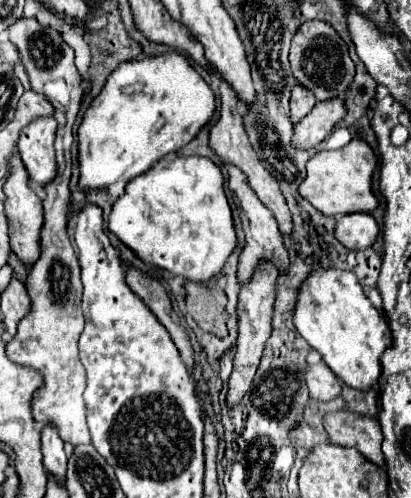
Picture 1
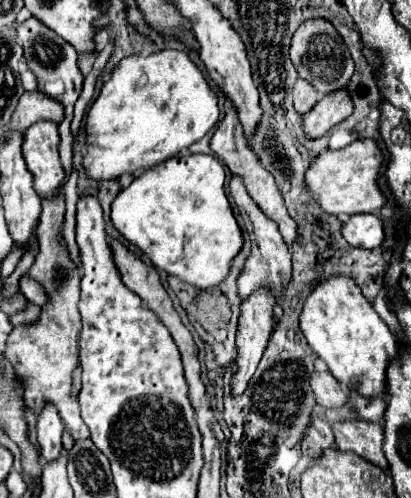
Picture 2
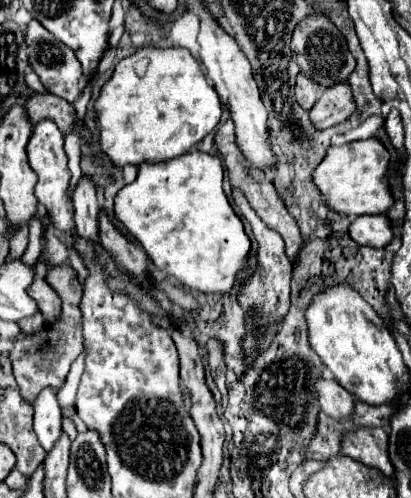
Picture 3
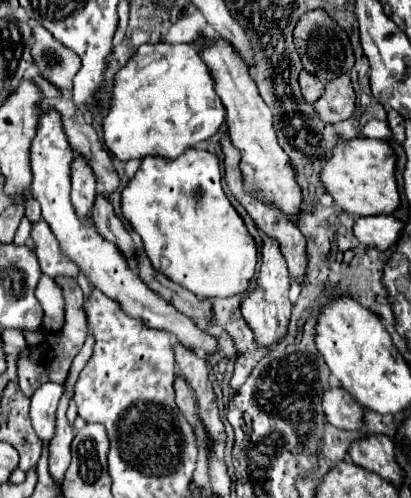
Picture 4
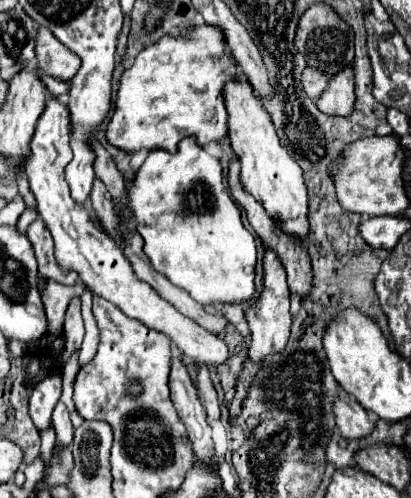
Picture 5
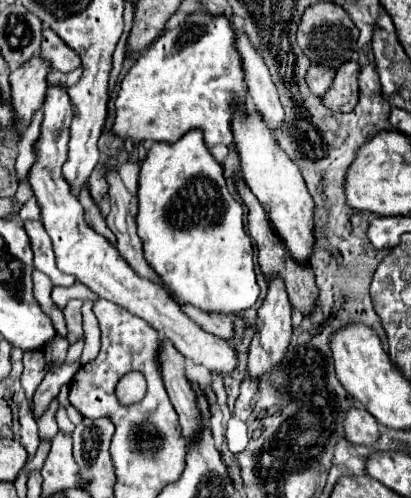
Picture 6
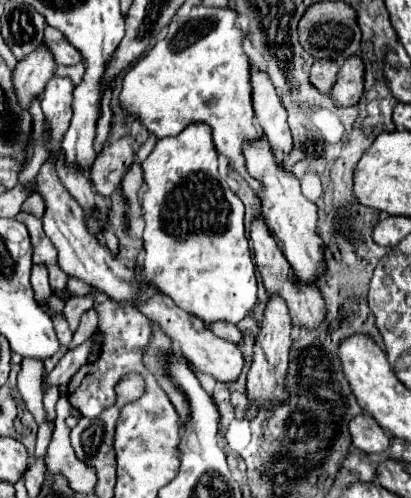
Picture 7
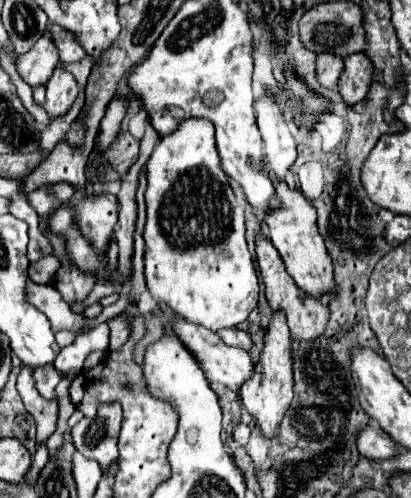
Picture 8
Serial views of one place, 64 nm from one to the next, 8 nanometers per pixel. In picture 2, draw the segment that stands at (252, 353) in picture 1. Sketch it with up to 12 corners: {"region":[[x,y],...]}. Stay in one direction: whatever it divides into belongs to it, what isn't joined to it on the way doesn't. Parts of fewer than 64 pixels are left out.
{"region":[[274,300],[242,302],[232,392],[242,394],[272,332]]}

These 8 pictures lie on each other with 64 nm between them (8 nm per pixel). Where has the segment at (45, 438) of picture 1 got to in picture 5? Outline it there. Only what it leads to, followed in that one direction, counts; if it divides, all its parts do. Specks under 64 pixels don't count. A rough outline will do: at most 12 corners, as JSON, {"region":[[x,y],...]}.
{"region":[[62,374],[34,386],[30,416],[38,430],[48,428],[60,392]]}

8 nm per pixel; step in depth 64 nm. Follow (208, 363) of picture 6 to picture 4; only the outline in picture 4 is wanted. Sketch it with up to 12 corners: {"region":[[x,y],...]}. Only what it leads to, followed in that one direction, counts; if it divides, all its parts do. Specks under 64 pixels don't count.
{"region":[[60,112],[40,116],[30,190],[60,252],[128,316],[192,352],[218,340],[152,292],[70,202]]}

